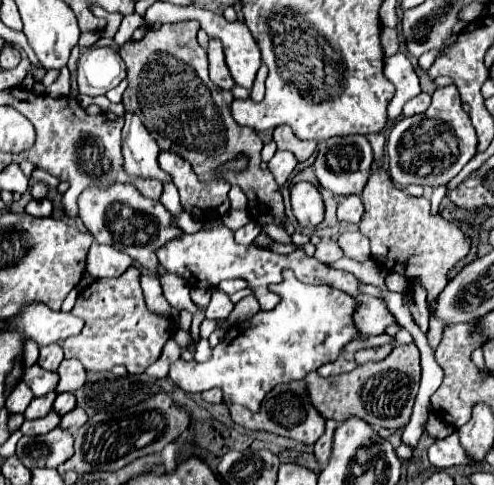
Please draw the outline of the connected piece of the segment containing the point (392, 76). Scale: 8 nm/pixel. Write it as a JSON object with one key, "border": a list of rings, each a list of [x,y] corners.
{"border":[[[395,53],[393,57],[385,59],[385,75],[395,85],[395,97],[389,103],[389,119],[397,119],[401,115],[403,105],[421,93],[417,71],[411,59],[405,53]]]}

